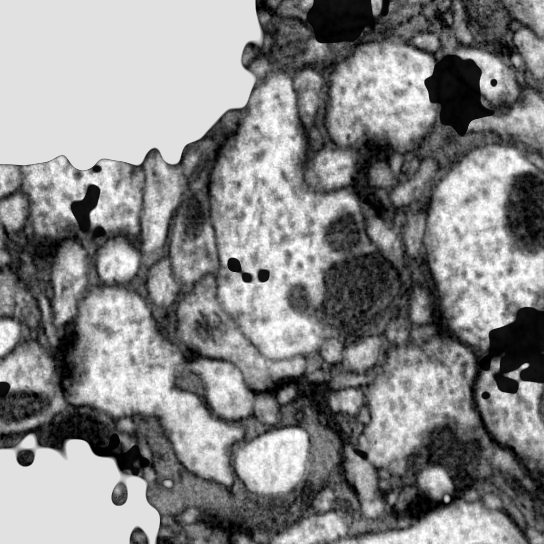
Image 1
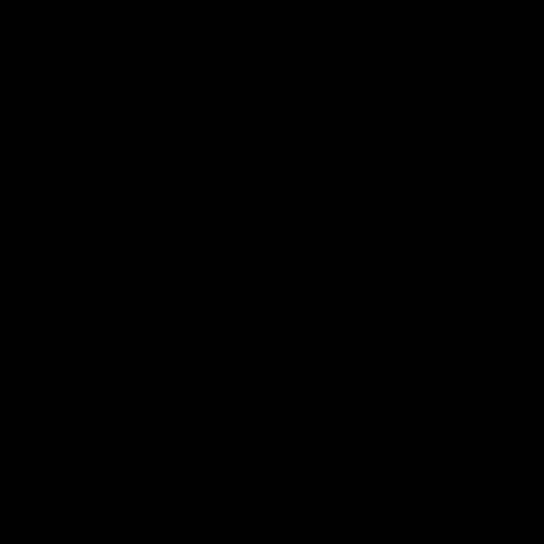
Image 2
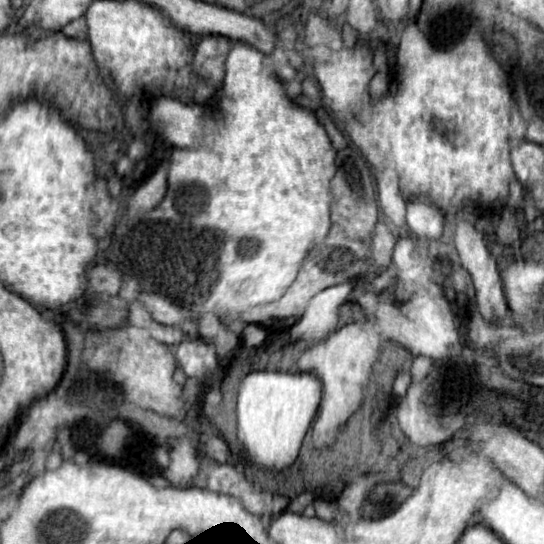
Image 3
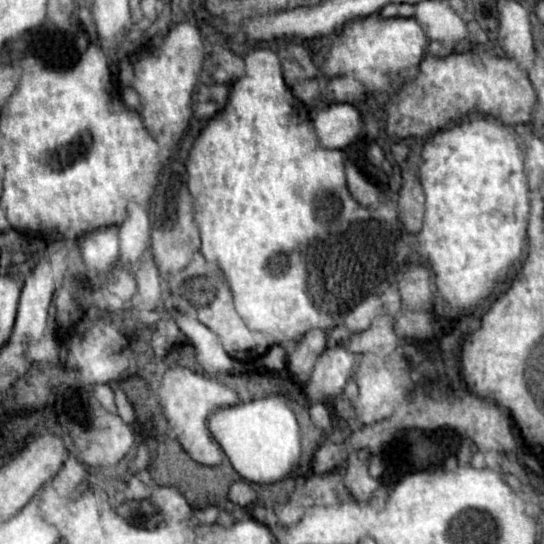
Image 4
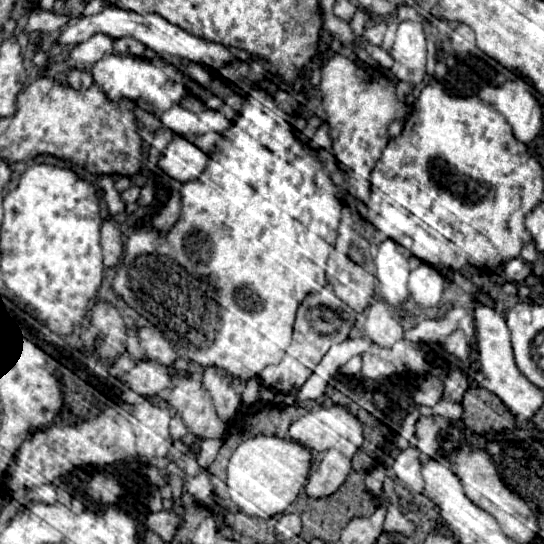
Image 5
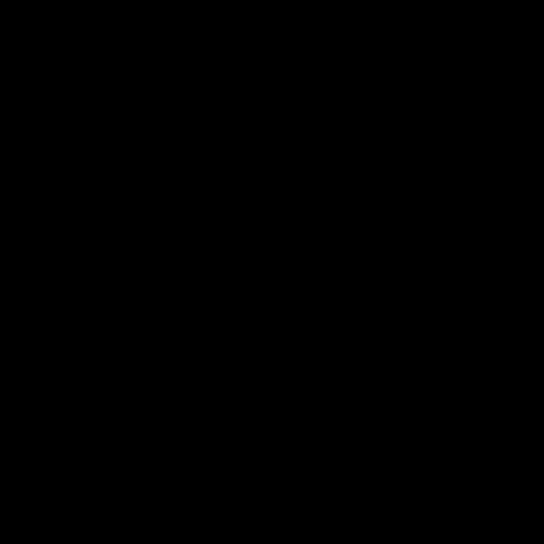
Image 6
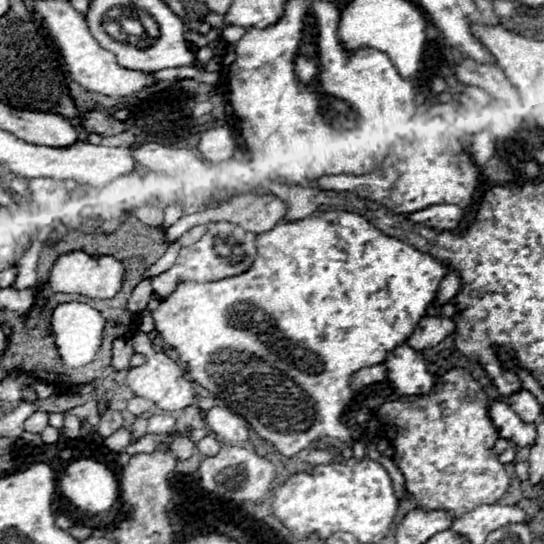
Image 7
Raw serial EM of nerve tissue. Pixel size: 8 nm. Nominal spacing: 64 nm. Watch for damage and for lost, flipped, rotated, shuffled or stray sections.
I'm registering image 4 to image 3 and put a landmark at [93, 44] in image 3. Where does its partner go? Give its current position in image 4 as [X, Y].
[416, 63]

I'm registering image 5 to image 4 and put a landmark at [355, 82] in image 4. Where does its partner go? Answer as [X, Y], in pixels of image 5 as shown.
[169, 116]

